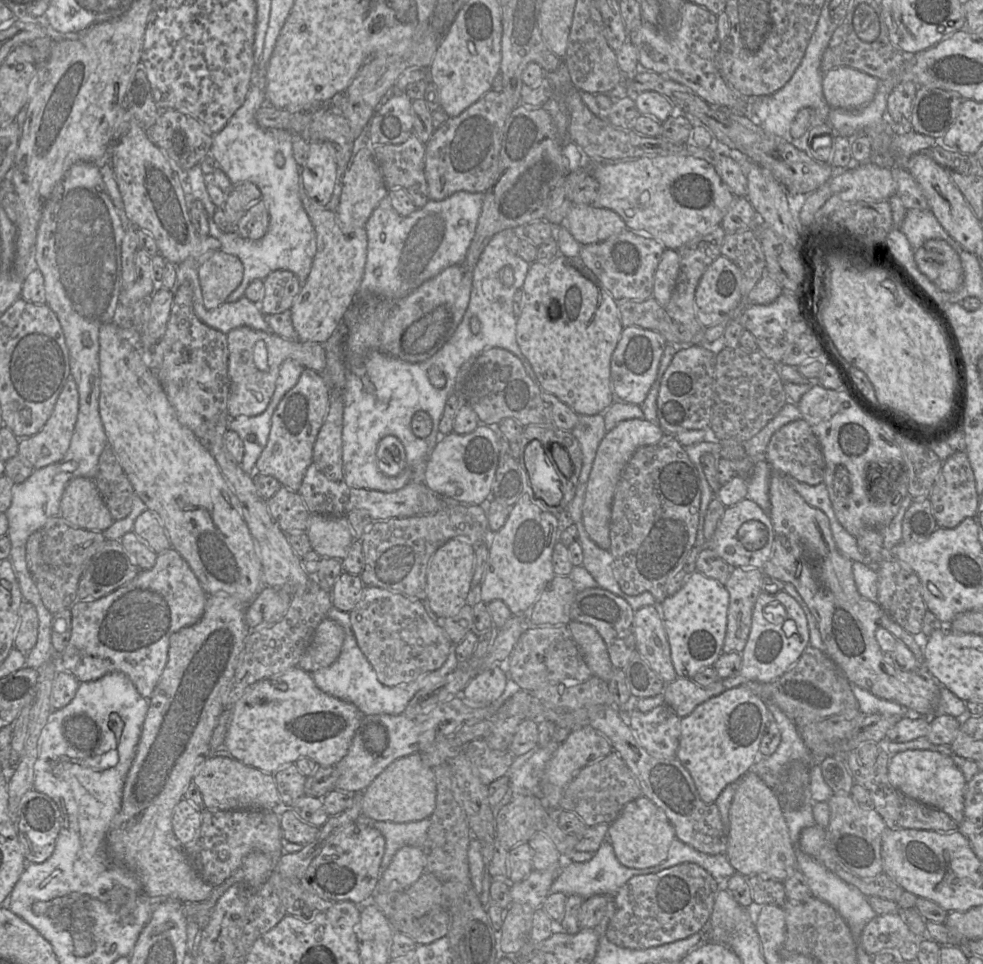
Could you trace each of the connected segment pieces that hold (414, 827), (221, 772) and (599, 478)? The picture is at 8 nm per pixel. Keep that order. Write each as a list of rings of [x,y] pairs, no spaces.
[[[360,816],[360,821],[379,830],[385,838],[385,852],[379,869],[379,877],[388,868],[393,856],[400,848],[414,846],[423,849],[431,825],[430,818],[408,823],[395,823],[375,821]]]
[[[209,757],[195,773],[192,783],[200,791],[207,810],[283,809],[274,774],[244,765],[233,757]]]
[[[629,419],[619,422],[601,440],[588,479],[583,503],[583,525],[590,539],[600,548],[609,550],[612,503],[621,473],[633,453],[640,447],[658,443],[664,436],[659,424],[645,419]]]

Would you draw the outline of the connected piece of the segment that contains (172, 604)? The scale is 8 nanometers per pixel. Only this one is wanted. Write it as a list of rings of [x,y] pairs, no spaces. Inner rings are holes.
[[[171,547],[157,555],[151,569],[140,570],[134,579],[110,594],[96,600],[77,600],[71,606],[70,640],[64,651],[55,655],[59,669],[71,673],[79,683],[97,680],[109,673],[122,673],[149,700],[167,663],[170,636],[199,621],[207,596],[187,562]]]

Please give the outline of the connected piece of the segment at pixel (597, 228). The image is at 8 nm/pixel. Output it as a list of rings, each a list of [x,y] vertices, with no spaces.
[[[579,204],[572,205],[561,225],[569,230],[571,235],[581,246],[605,241],[627,229],[622,218],[613,210],[598,208],[593,205]]]

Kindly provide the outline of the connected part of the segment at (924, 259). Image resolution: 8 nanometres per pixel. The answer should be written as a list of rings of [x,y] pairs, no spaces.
[[[930,239],[914,251],[919,271],[940,290],[952,292],[963,283],[963,269],[957,252],[942,239]]]

